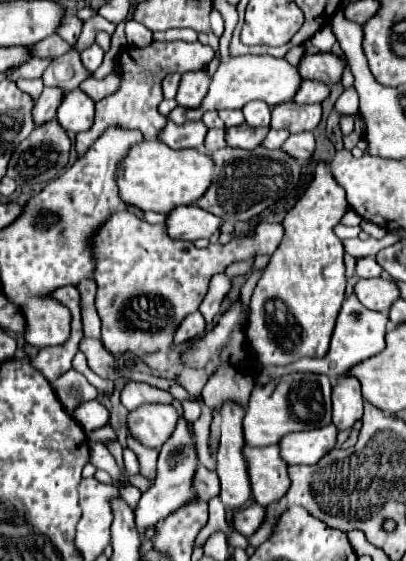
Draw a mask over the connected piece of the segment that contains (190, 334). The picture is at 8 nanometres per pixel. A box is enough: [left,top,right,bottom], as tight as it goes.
[176,312,206,344]

